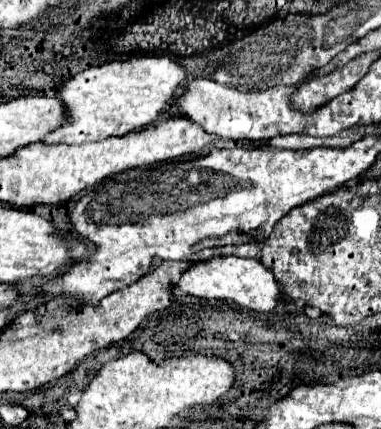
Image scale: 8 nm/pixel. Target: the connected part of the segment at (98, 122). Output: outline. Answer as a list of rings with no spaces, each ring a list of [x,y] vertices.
[[[135,55],[127,61],[111,61],[99,67],[89,67],[87,71],[77,73],[59,89],[59,99],[63,99],[67,107],[67,123],[45,137],[45,143],[87,143],[87,141],[101,141],[111,135],[125,135],[129,131],[137,131],[147,127],[149,123],[157,121],[157,115],[165,113],[165,109],[173,103],[177,87],[187,81],[187,69],[179,65],[169,55]]]

